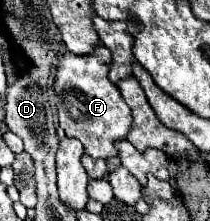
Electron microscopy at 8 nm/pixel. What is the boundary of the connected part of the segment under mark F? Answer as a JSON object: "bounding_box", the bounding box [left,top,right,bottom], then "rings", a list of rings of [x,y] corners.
{"bounding_box":[54,45,132,159],"rings":[[[96,45],[94,53],[74,55],[64,53],[56,65],[54,93],[58,109],[58,125],[64,129],[66,137],[74,137],[84,145],[84,153],[98,159],[108,159],[118,155],[114,141],[126,139],[132,127],[130,107],[124,103],[118,87],[108,79],[110,51],[104,45]]]}

